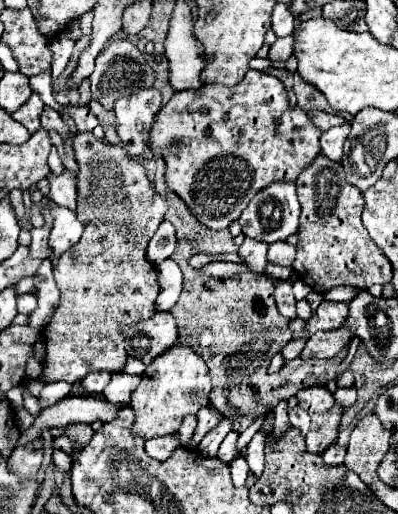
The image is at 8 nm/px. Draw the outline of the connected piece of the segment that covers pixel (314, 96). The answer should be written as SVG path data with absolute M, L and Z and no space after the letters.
M298 71L294 73L294 93L298 97L298 107L302 111L320 109L326 113L334 113L334 109L330 109L326 97L318 89L314 89L314 85L310 85L308 81L302 81L302 77L298 77Z

